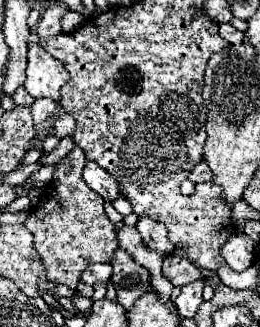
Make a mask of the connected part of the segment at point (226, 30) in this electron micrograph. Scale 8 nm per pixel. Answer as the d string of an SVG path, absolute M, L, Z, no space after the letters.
M227 22L227 24L219 24L219 34L221 34L229 44L241 44L241 42L243 42L243 32L235 30L229 22Z

